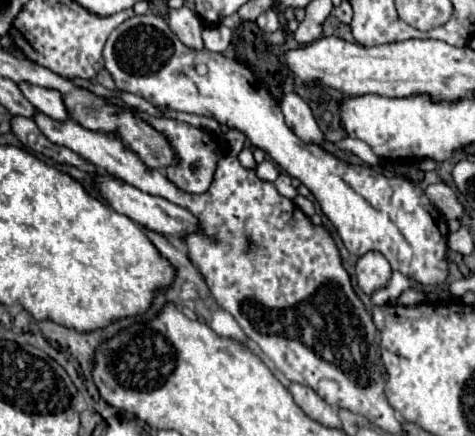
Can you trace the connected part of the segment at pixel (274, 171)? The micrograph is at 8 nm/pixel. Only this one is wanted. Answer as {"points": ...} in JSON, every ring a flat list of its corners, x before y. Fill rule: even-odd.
{"points":[[264,160,262,164,256,166,256,174,260,180,268,180,268,182,274,182,278,176,280,176,280,168,272,162,272,160]]}

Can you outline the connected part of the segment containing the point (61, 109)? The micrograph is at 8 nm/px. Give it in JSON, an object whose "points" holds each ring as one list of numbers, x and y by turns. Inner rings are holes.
{"points":[[28,82,18,84,22,94,36,106,38,112,50,116,52,120,58,122,66,122,70,120,70,116,66,114,66,104,62,102,62,94,58,94,58,90,50,90,50,88,42,88,42,86,34,86]]}

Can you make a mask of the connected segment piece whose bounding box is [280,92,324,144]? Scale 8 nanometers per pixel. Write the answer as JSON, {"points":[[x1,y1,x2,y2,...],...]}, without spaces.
{"points":[[286,92,280,100,280,108,286,118,288,128,292,128,292,132,300,140,314,142,314,144,320,144,324,140,314,116,312,116,312,110,296,92]]}

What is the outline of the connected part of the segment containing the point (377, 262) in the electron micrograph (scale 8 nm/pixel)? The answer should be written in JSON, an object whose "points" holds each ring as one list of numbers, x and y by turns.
{"points":[[366,252,356,262,356,280,358,280,360,290,366,294,372,294,374,288,384,286,390,274,392,274,390,264,378,252]]}

